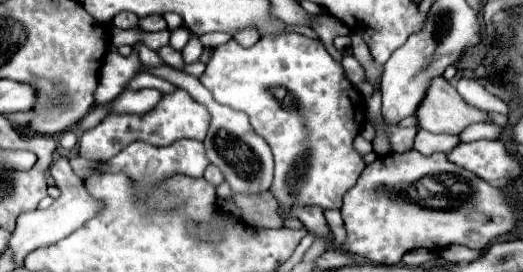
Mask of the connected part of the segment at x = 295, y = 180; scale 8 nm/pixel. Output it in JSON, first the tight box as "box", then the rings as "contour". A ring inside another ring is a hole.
{"box":[200,33,366,217],"contour":[[[282,33],[260,37],[256,45],[244,49],[230,39],[226,45],[220,45],[212,51],[200,81],[208,91],[212,91],[216,101],[246,113],[252,129],[270,145],[276,163],[270,193],[278,201],[282,213],[292,217],[290,209],[300,205],[318,205],[324,211],[340,209],[344,191],[356,183],[366,167],[362,155],[354,149],[354,139],[366,121],[366,101],[346,79],[342,65],[330,57],[322,41],[304,37],[300,33]],[[274,85],[288,91],[284,101],[276,101],[268,91]]]}

